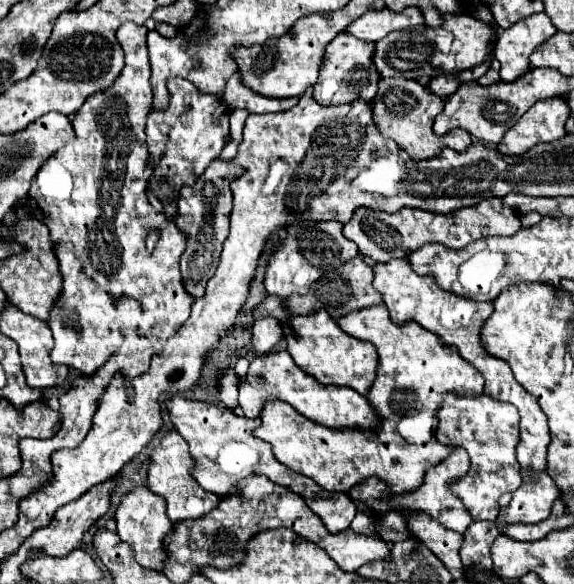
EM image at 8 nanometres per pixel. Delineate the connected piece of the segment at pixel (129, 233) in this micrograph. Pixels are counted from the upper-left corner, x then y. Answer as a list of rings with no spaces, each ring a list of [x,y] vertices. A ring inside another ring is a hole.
[[[125,22],[117,30],[117,42],[125,52],[125,68],[121,76],[113,82],[111,88],[97,92],[87,98],[87,102],[77,110],[71,124],[75,126],[75,140],[57,150],[37,172],[29,190],[29,206],[33,208],[33,216],[43,222],[53,242],[65,244],[71,242],[75,246],[75,254],[81,260],[85,274],[105,292],[109,292],[115,300],[131,298],[137,300],[143,308],[143,322],[139,328],[139,336],[151,346],[155,354],[161,354],[169,334],[181,326],[189,314],[193,304],[193,296],[185,290],[179,272],[179,260],[187,246],[187,236],[177,228],[175,220],[167,218],[165,212],[157,210],[147,200],[147,146],[145,146],[145,120],[149,110],[149,102],[153,100],[153,90],[149,84],[151,64],[147,56],[145,36],[147,28],[135,22]],[[151,230],[159,232],[159,242],[155,250],[149,254],[145,248],[145,238]]]

